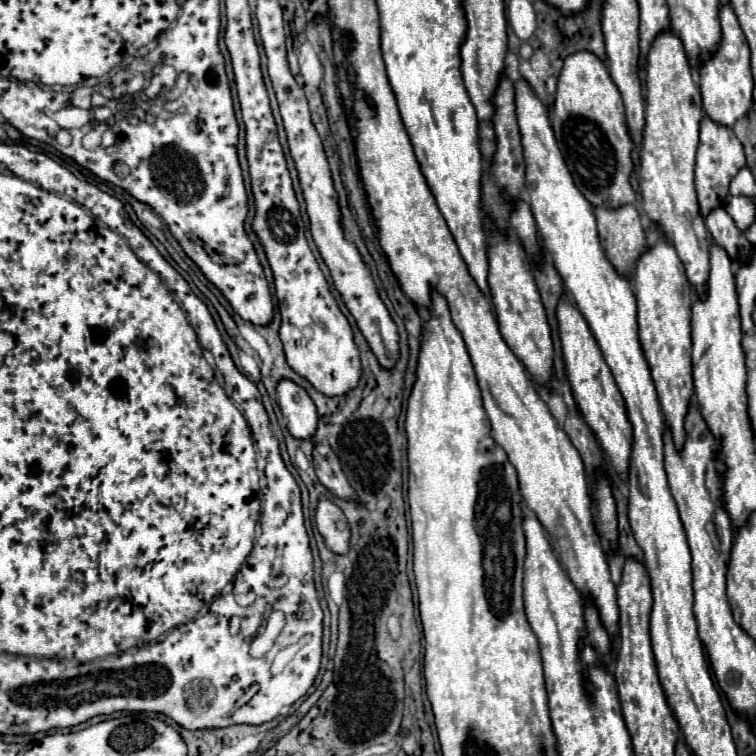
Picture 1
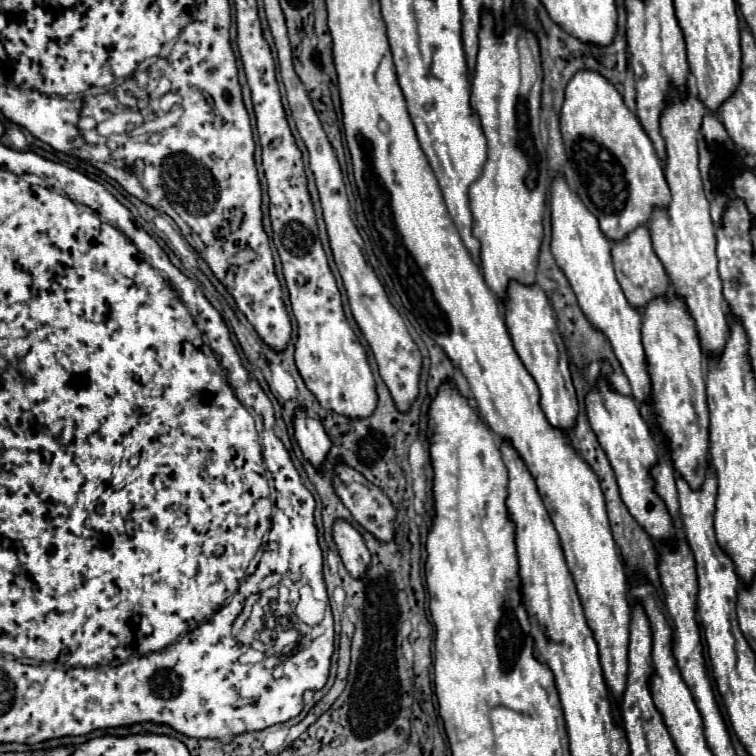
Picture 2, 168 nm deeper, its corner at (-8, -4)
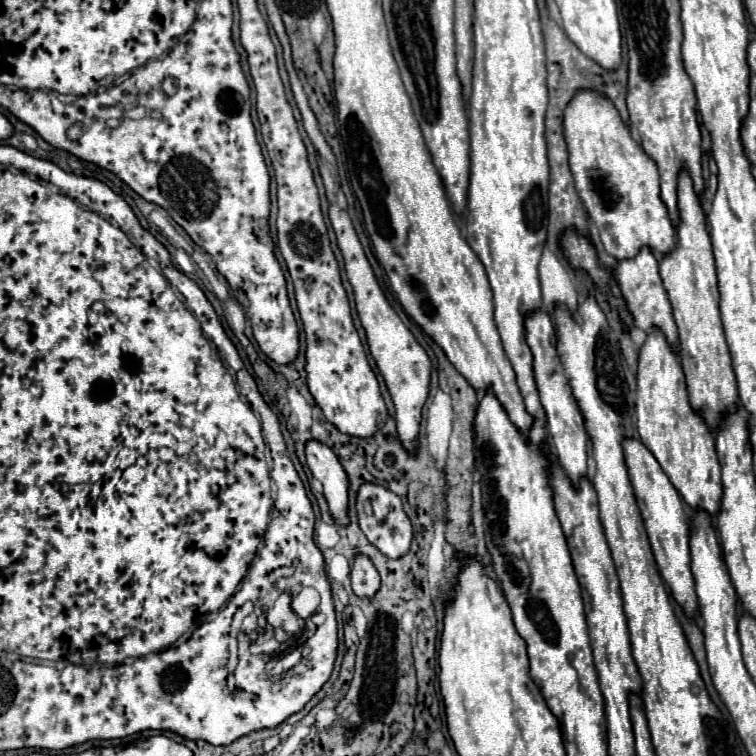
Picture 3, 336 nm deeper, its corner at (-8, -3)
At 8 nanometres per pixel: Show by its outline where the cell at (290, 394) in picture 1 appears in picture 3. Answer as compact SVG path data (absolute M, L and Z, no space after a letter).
M312 440L306 444L306 460L314 478L324 486L324 498L328 502L330 514L336 524L348 526L348 476L336 458L336 454L328 446L320 446L320 442Z

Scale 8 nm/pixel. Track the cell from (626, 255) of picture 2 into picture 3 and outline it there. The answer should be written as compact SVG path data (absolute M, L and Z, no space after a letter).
M642 248L636 258L618 262L614 274L620 284L622 296L628 304L628 310L634 318L634 326L644 332L652 332L654 328L658 328L666 336L670 346L676 350L678 348L678 328L676 328L674 316L672 316L672 306L668 302L668 294L662 286L660 274L658 274L658 258L654 256L654 252L650 248Z

